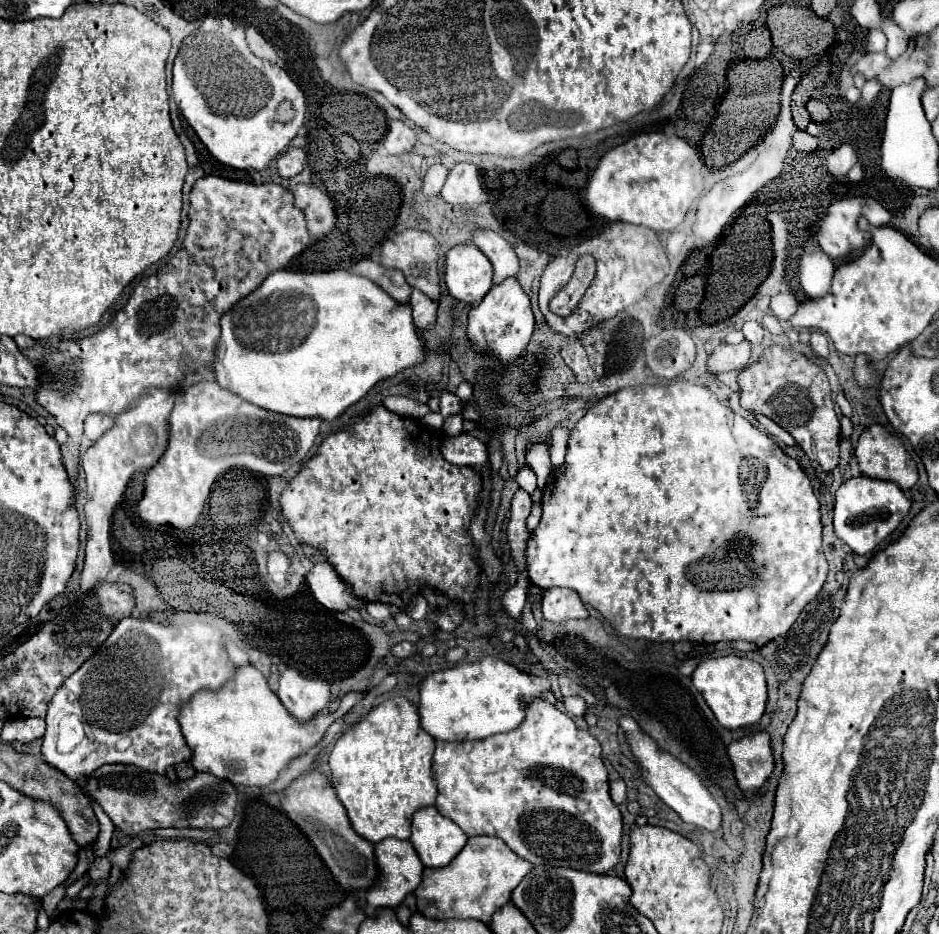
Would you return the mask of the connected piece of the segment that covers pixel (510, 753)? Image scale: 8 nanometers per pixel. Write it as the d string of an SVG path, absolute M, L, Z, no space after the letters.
M534 700L524 722L512 732L466 742L436 740L432 770L438 784L438 812L458 822L468 836L498 836L532 864L566 866L594 874L608 874L620 860L622 812L610 798L608 770L602 762L600 742L588 730L578 730L568 714L546 700Z

